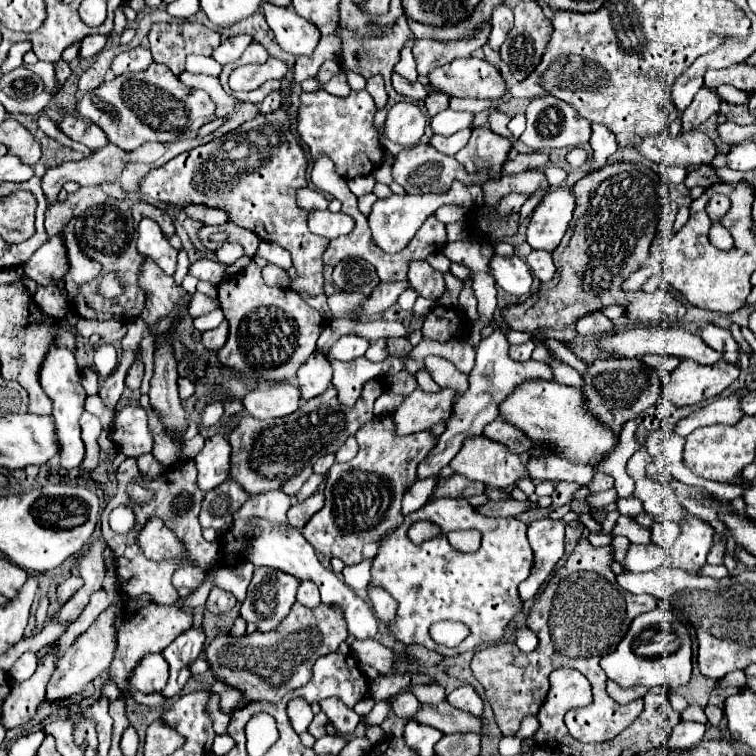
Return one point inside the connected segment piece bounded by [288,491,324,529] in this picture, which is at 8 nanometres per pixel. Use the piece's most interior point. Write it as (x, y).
(299, 513)

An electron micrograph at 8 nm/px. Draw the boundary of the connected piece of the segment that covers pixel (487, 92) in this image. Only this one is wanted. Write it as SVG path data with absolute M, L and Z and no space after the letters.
M464 57L436 67L428 75L432 87L452 97L498 99L506 91L502 75L484 59Z

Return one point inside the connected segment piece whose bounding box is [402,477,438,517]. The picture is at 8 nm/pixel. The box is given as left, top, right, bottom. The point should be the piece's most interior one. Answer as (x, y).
(419, 493)

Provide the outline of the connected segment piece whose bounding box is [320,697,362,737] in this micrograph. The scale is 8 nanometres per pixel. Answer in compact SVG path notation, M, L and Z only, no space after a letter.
M330 697L330 699L320 701L320 707L322 707L322 711L328 715L330 723L334 725L334 729L336 729L340 735L344 735L344 737L352 735L354 729L358 727L358 723L362 721L362 717L360 717L354 709L346 707L346 705L344 705L340 699L336 699L336 697Z

